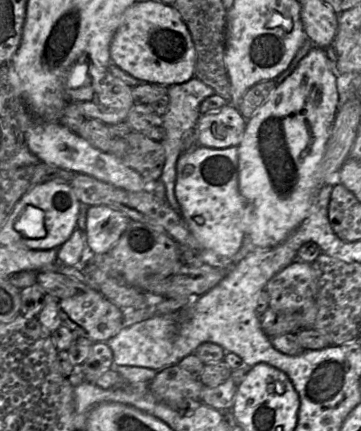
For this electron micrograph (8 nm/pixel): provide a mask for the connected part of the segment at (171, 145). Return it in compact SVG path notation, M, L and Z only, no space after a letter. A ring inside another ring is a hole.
M195 76L189 81L181 84L168 86L167 94L170 98L167 113L162 116L162 127L165 129L165 138L161 142L165 149L165 163L162 170L160 180L166 188L166 200L169 205L181 214L180 204L175 195L175 182L176 182L176 165L178 158L183 153L183 143L185 133L196 127L200 113L200 105L204 99L212 96L215 90Z

